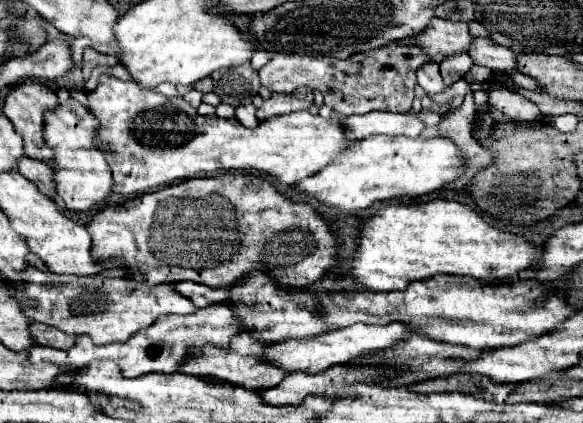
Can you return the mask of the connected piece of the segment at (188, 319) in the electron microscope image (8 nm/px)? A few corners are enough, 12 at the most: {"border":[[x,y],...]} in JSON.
{"border":[[233,304],[161,316],[121,342],[121,372],[179,372],[193,346],[229,346]]}

